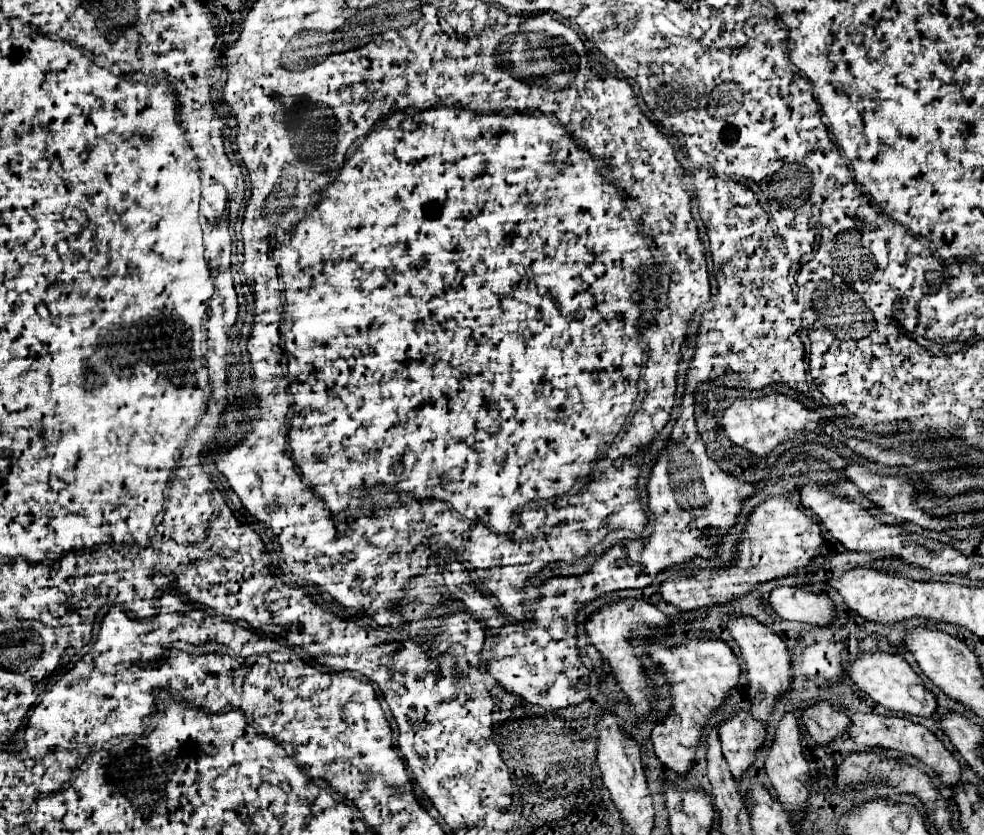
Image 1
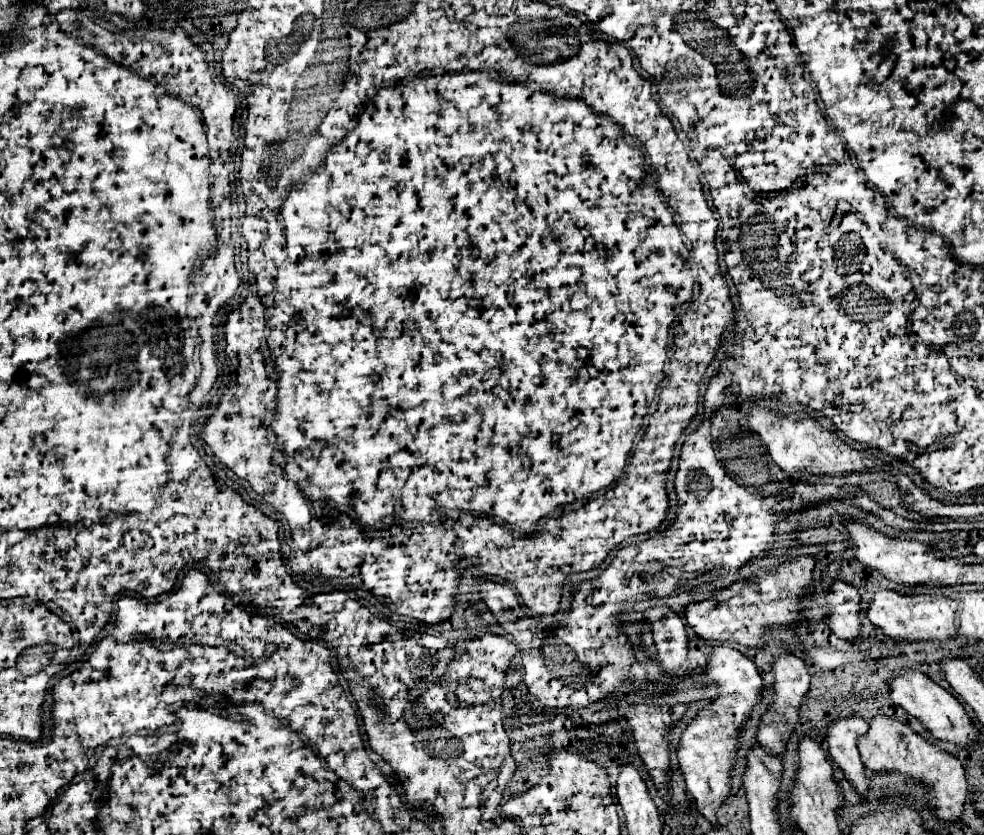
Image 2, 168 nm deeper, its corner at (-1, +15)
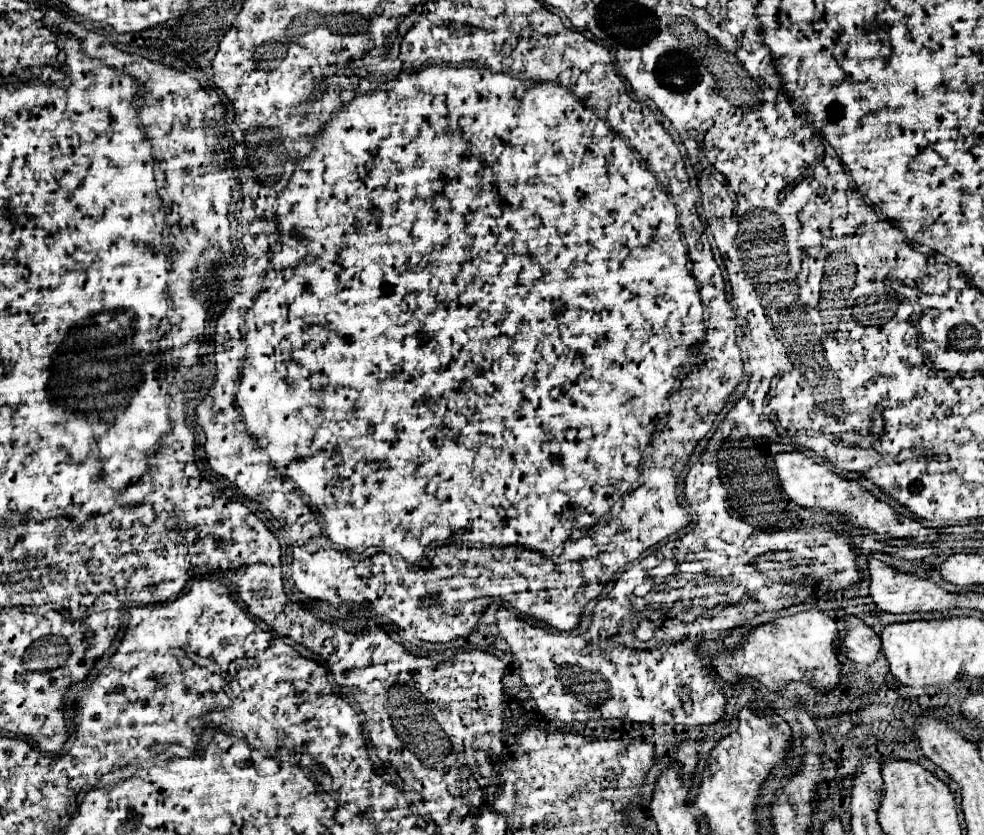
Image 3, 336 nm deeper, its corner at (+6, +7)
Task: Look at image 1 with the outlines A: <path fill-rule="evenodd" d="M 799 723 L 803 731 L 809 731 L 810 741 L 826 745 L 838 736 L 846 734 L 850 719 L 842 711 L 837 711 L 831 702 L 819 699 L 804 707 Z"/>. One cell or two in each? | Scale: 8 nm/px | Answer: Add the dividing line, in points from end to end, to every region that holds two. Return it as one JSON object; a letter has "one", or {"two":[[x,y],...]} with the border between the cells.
{"A":"one"}

